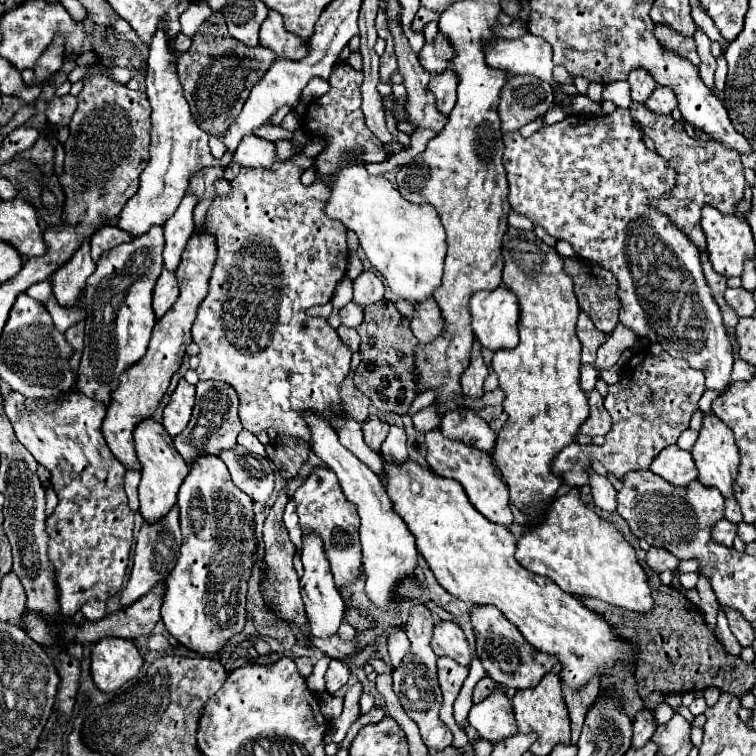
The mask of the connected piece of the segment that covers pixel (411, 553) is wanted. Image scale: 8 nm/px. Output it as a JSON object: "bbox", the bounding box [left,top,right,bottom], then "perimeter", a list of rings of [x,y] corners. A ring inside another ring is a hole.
{"bbox":[304,413,418,609],"perimeter":[[[304,413],[304,421],[310,429],[310,449],[318,455],[320,461],[328,465],[330,471],[336,473],[342,493],[350,503],[358,507],[360,515],[360,545],[362,545],[362,565],[366,571],[366,593],[370,601],[380,609],[396,609],[398,601],[394,599],[396,583],[412,575],[416,569],[418,551],[414,545],[412,533],[408,533],[408,527],[404,527],[404,521],[398,517],[398,513],[392,511],[392,503],[386,495],[386,489],[364,463],[358,461],[348,449],[344,449],[336,437],[336,431],[330,427],[330,421],[322,419],[318,413]]]}

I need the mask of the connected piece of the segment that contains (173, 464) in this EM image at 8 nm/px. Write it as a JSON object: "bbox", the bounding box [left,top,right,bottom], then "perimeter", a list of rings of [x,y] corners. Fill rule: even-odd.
{"bbox":[134,419,188,525],"perimeter":[[[146,419],[136,427],[134,443],[136,443],[138,461],[142,465],[142,481],[138,487],[138,493],[140,493],[138,511],[146,523],[154,525],[156,521],[160,521],[160,517],[164,517],[164,513],[168,513],[176,505],[176,501],[178,501],[176,495],[178,495],[178,489],[180,489],[184,477],[188,475],[188,465],[180,457],[180,453],[176,453],[174,445],[172,445],[172,437],[166,433],[162,423],[156,423],[154,419]]]}

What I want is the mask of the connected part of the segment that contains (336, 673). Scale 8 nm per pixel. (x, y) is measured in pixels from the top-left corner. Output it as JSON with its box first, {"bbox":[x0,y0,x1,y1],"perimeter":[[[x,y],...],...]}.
{"bbox":[326,659,350,695],"perimeter":[[[332,659],[332,661],[330,661],[330,667],[328,667],[328,671],[326,671],[326,691],[334,695],[340,687],[346,685],[348,677],[350,677],[350,669],[348,669],[342,661]]]}

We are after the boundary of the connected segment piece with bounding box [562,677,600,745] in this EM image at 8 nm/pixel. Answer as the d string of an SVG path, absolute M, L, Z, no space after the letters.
M598 677L588 681L588 685L584 689L580 689L580 693L576 693L568 687L562 687L562 695L568 705L568 713L570 713L570 721L572 721L572 745L578 743L578 735L584 725L584 715L586 715L588 707L598 699L598 693L600 693Z

